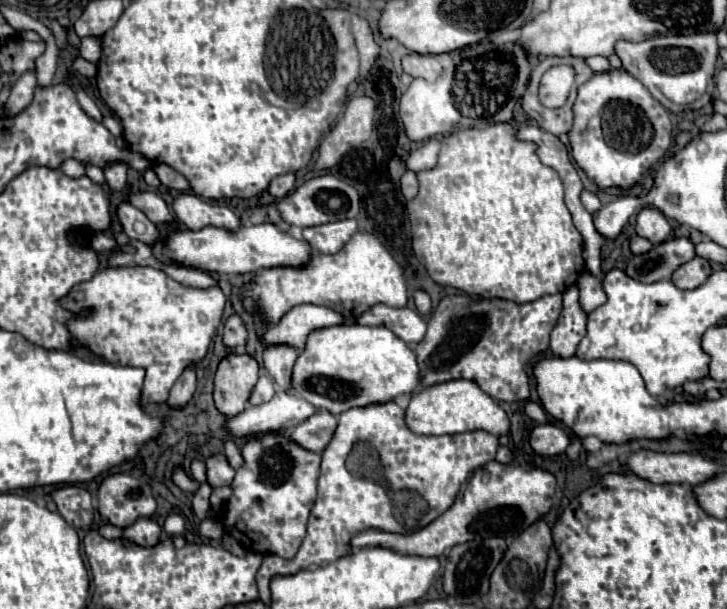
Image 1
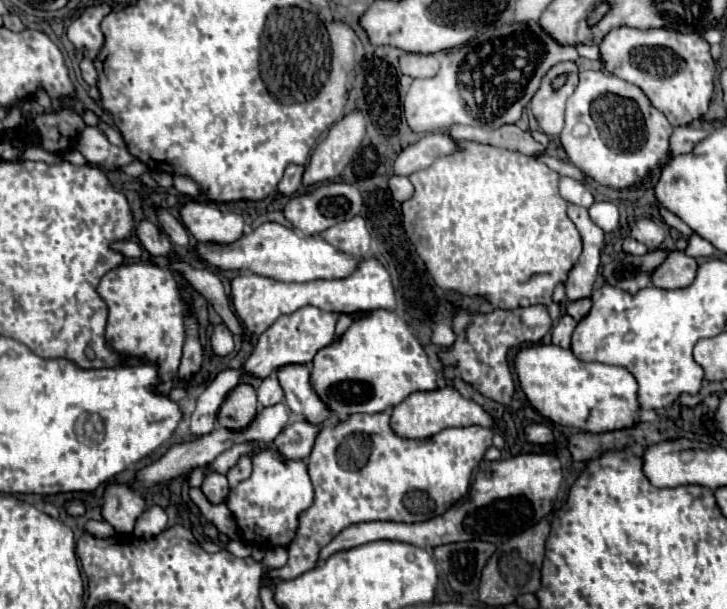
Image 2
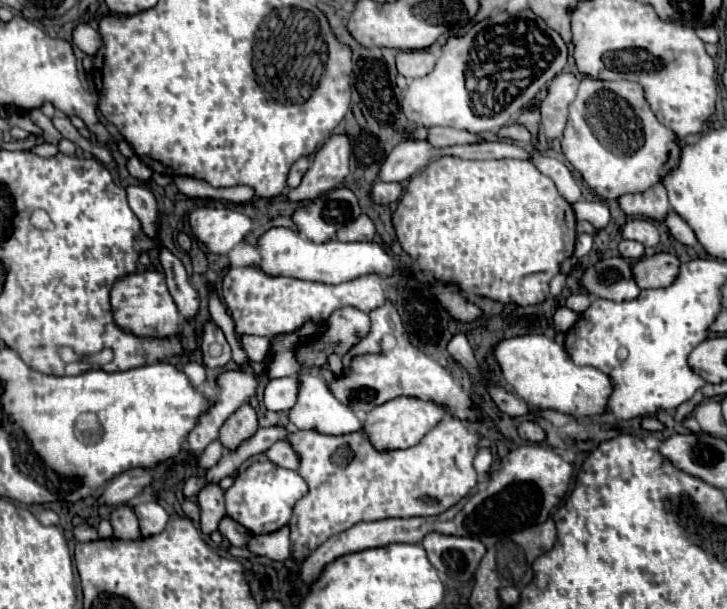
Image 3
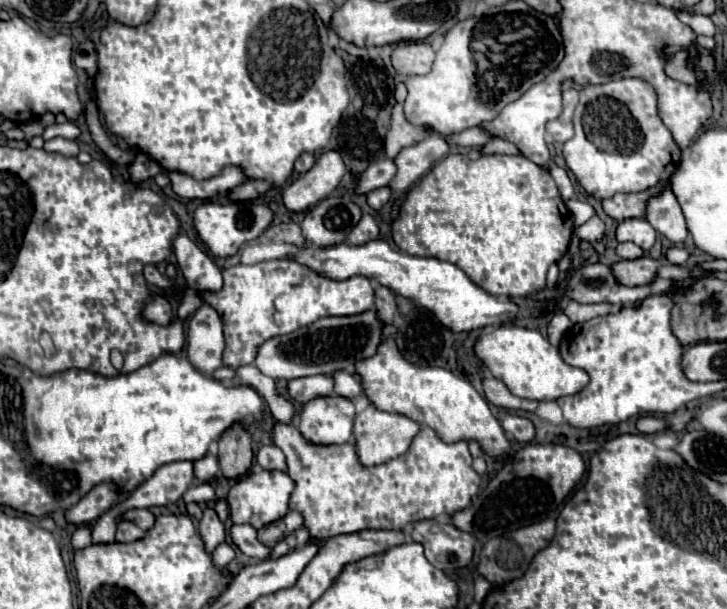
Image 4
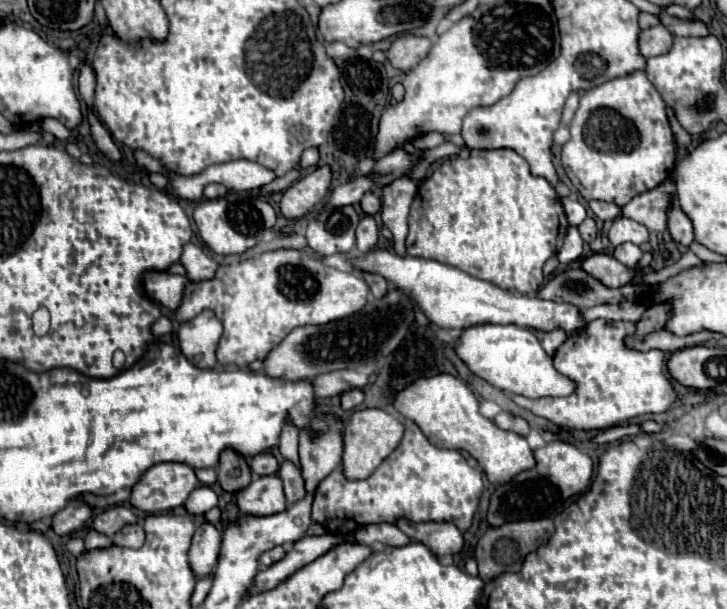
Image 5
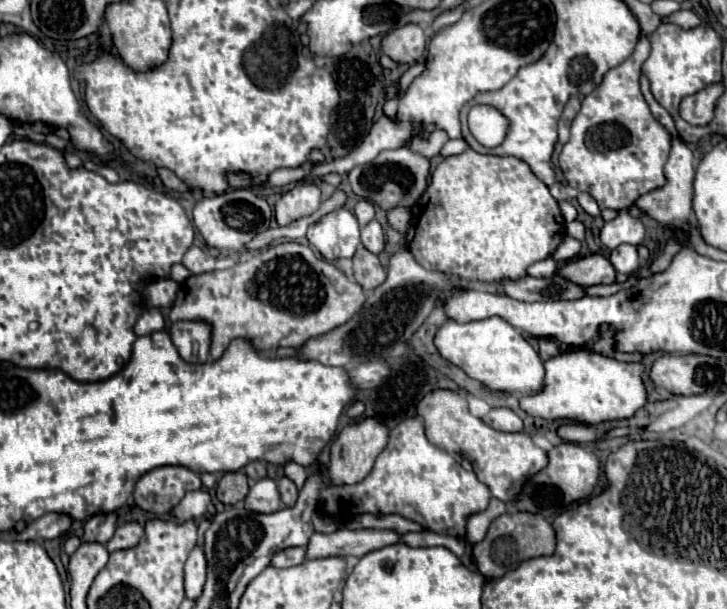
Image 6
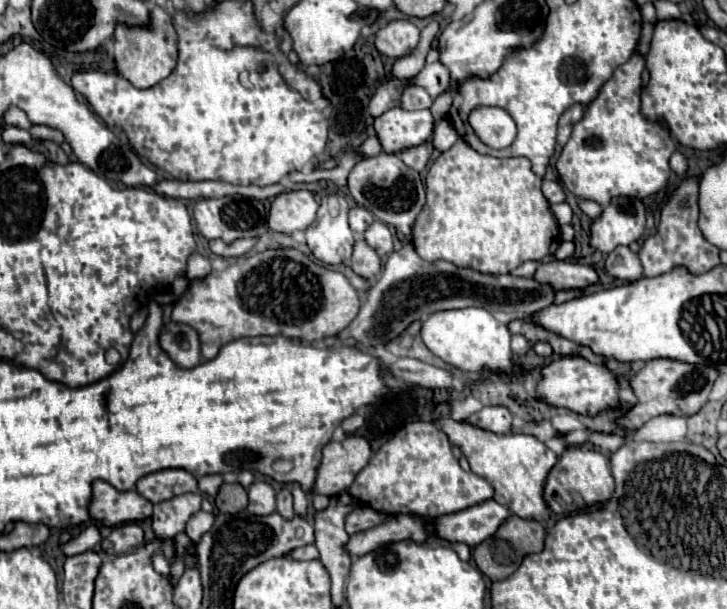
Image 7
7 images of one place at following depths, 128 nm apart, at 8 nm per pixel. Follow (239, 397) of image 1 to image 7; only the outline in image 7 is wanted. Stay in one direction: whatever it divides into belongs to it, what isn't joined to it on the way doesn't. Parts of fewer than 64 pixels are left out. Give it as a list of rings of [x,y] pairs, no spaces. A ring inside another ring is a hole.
[[[222,484],[218,496],[216,496],[216,508],[222,514],[236,514],[242,512],[248,504],[246,490],[240,484]]]

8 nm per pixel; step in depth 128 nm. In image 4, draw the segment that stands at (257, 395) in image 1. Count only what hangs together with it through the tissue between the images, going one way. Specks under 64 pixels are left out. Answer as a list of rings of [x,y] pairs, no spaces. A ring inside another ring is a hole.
[[[320,374],[308,378],[296,378],[288,382],[288,390],[292,400],[296,402],[310,402],[314,398],[328,398],[334,394],[334,378]]]

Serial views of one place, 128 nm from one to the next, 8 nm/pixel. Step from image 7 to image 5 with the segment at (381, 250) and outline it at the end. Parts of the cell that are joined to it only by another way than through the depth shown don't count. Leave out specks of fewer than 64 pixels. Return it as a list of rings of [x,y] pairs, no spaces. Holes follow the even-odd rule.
[[[364,216],[356,228],[356,238],[358,238],[358,250],[360,252],[372,252],[378,242],[378,226],[372,216]]]

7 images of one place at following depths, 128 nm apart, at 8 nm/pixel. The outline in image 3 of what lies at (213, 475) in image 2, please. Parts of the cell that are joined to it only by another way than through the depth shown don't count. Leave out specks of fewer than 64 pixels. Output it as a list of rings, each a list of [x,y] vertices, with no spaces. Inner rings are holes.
[[[208,484],[202,488],[198,494],[198,504],[200,504],[200,530],[204,534],[212,534],[218,530],[220,520],[226,516],[224,510],[224,492],[220,490],[218,484]]]

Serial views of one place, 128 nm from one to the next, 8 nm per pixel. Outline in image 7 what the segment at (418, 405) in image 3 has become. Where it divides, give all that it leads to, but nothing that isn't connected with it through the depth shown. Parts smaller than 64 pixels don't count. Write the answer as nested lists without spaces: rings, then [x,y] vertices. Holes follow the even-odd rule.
[[[346,436],[342,442],[328,442],[318,466],[314,492],[338,496],[348,490],[356,474],[368,464],[370,456],[370,444],[360,436]]]

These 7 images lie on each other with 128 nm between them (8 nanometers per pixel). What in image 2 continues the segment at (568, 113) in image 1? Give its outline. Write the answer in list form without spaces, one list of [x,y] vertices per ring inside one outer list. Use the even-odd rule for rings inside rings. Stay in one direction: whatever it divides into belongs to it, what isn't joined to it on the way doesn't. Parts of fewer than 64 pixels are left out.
[[[560,62],[556,64],[542,80],[540,90],[530,102],[530,110],[538,120],[540,128],[548,136],[558,136],[564,128],[564,104],[566,98],[574,92],[578,84],[578,68],[574,62]],[[556,76],[566,76],[562,88],[554,88],[552,82]]]

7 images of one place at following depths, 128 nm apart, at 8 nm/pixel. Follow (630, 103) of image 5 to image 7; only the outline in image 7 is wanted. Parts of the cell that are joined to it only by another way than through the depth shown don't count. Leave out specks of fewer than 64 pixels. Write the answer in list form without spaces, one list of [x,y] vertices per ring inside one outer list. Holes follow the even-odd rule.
[[[634,54],[614,70],[612,78],[600,88],[598,98],[586,106],[584,118],[574,124],[572,136],[556,162],[556,170],[564,188],[576,198],[606,206],[614,196],[646,198],[666,186],[670,176],[668,160],[676,144],[664,128],[644,120],[640,114],[642,70],[644,58]]]

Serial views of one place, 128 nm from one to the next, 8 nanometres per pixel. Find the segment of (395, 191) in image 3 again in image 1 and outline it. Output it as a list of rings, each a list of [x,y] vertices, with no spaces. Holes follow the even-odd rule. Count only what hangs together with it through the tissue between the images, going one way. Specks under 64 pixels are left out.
[[[410,170],[404,172],[404,176],[400,180],[400,190],[402,190],[402,194],[404,194],[406,200],[412,200],[416,196],[416,192],[418,192],[418,180],[416,180],[414,172],[410,172]]]

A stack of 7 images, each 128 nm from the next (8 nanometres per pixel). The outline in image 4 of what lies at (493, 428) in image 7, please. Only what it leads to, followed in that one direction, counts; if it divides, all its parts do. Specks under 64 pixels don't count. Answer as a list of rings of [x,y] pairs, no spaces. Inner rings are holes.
[[[508,414],[502,420],[502,426],[518,442],[532,442],[532,438],[534,438],[534,426],[532,426],[532,422],[528,418]]]

